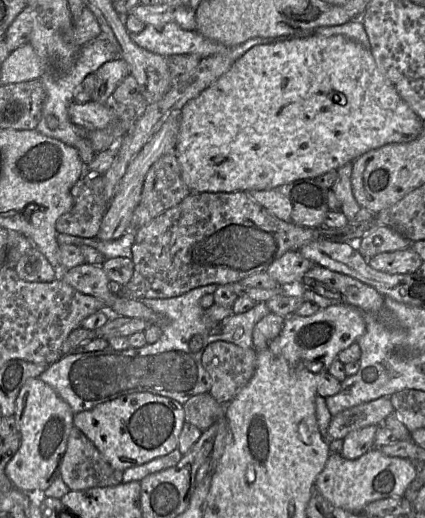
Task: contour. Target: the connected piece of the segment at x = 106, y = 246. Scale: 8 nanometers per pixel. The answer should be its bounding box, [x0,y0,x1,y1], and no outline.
[57,229,138,259]

